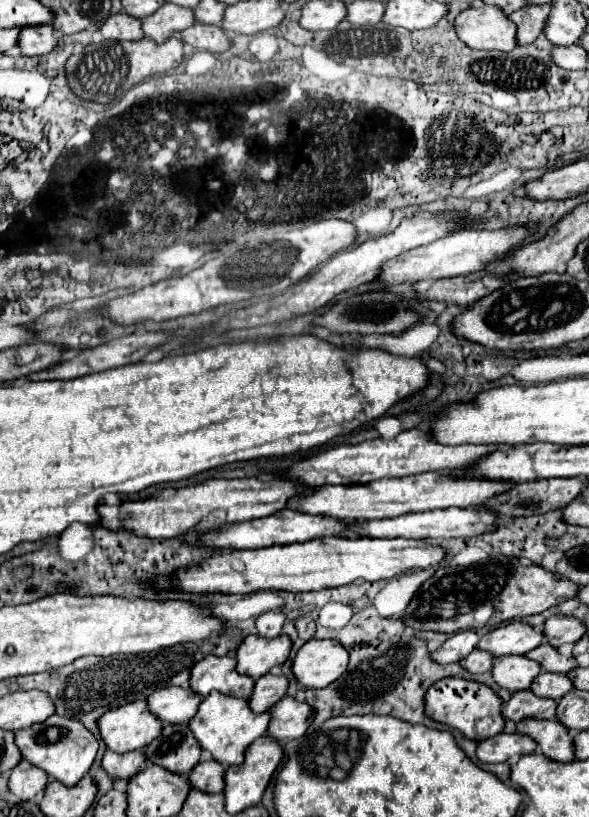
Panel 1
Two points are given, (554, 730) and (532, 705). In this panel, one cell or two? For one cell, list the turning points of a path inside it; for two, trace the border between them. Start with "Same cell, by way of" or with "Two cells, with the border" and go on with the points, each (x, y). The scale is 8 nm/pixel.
Two cells, with the border (516, 723), (520, 722), (521, 720), (529, 718), (549, 720), (556, 719)

